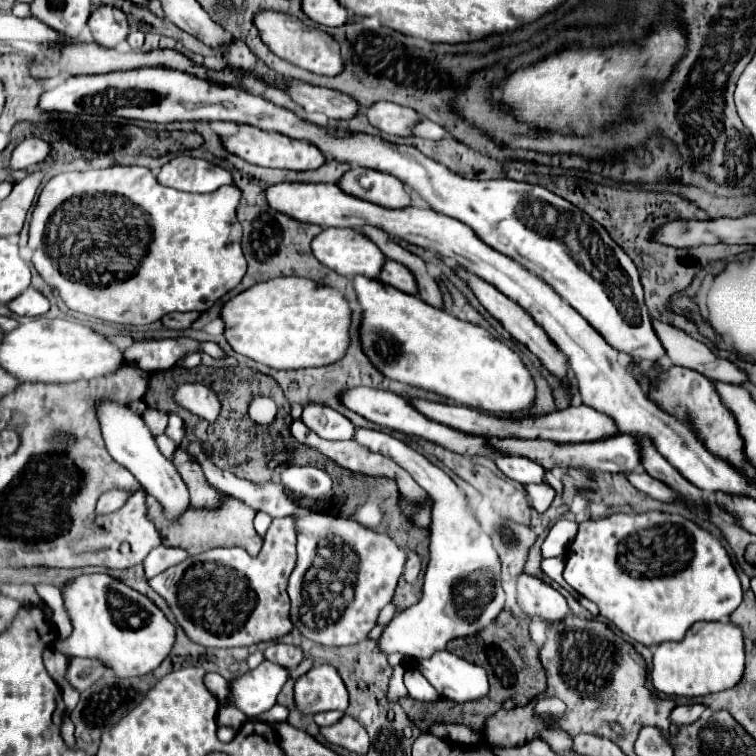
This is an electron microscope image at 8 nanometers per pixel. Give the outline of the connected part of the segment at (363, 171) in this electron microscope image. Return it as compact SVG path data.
M355 167L343 173L337 187L347 195L357 199L365 199L371 203L379 203L381 207L407 207L411 205L411 197L405 185L389 173L381 173L369 167Z

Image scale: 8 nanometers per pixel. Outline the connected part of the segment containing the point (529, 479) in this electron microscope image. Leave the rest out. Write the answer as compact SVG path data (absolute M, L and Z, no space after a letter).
M499 457L499 459L493 459L493 461L505 477L509 477L517 483L543 483L545 469L539 467L537 463L531 463L529 459Z

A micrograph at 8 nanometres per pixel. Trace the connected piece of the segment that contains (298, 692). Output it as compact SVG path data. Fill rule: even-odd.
M315 665L309 673L295 683L295 701L303 713L321 711L345 711L349 705L349 693L333 665Z

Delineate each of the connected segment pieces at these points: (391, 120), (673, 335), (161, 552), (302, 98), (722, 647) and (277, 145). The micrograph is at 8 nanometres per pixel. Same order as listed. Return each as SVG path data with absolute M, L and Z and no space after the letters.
M375 103L367 109L367 119L383 133L397 137L413 137L413 129L421 121L421 115L397 103Z
M653 321L653 327L659 335L659 341L663 343L669 359L673 365L683 365L689 369L699 371L701 375L713 379L713 381L723 381L723 383L733 383L733 385L743 385L749 383L749 377L743 369L739 369L735 363L715 355L707 345L701 341L695 341L681 329Z
M165 545L155 547L143 561L145 575L147 575L147 579L151 579L151 577L159 575L161 571L185 561L187 557L189 557L189 553L185 549L173 549L173 547L165 547Z
M287 81L295 83L295 91L285 91L297 101L307 113L323 113L329 119L353 119L359 113L359 103L351 99L345 93L333 91L333 89L323 89L323 87L313 87L297 81Z
M697 621L681 641L661 643L653 655L651 681L667 695L701 697L735 687L745 671L743 629L729 621Z
M237 125L237 127L239 127L237 133L221 137L221 143L229 153L245 159L251 165L309 171L309 169L317 169L319 165L325 163L325 157L321 155L321 151L311 141L293 139L293 137L287 137L283 133L277 133L277 131L263 131L263 129L253 127L253 125Z

